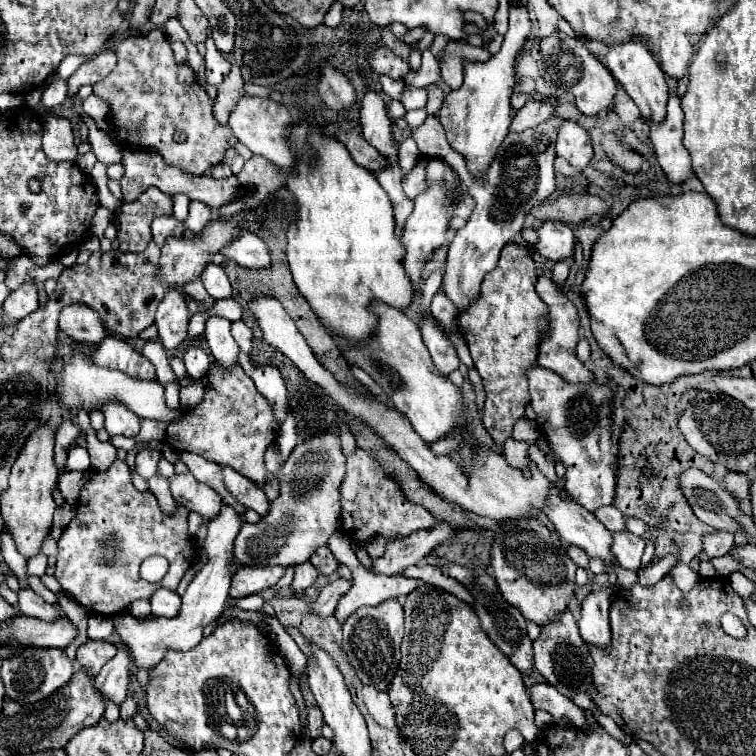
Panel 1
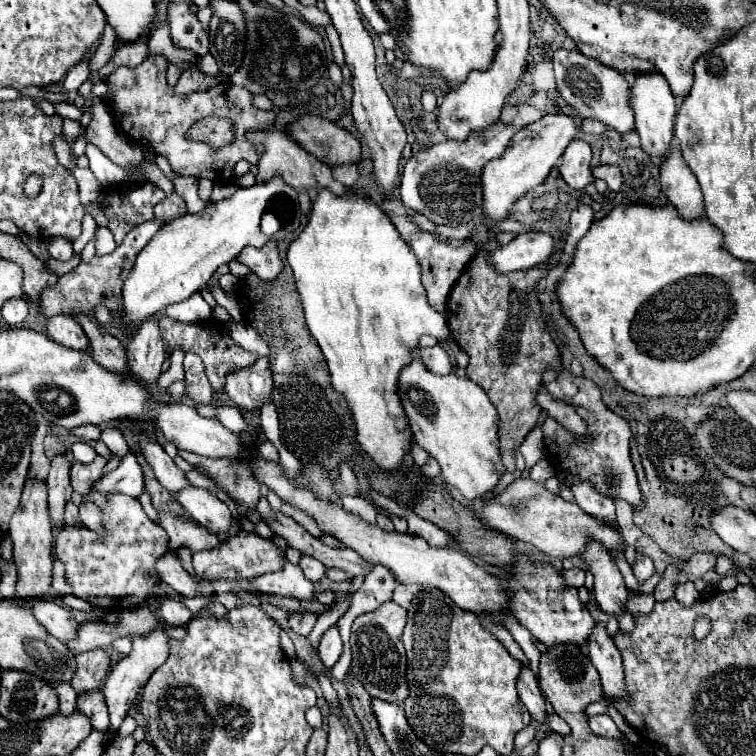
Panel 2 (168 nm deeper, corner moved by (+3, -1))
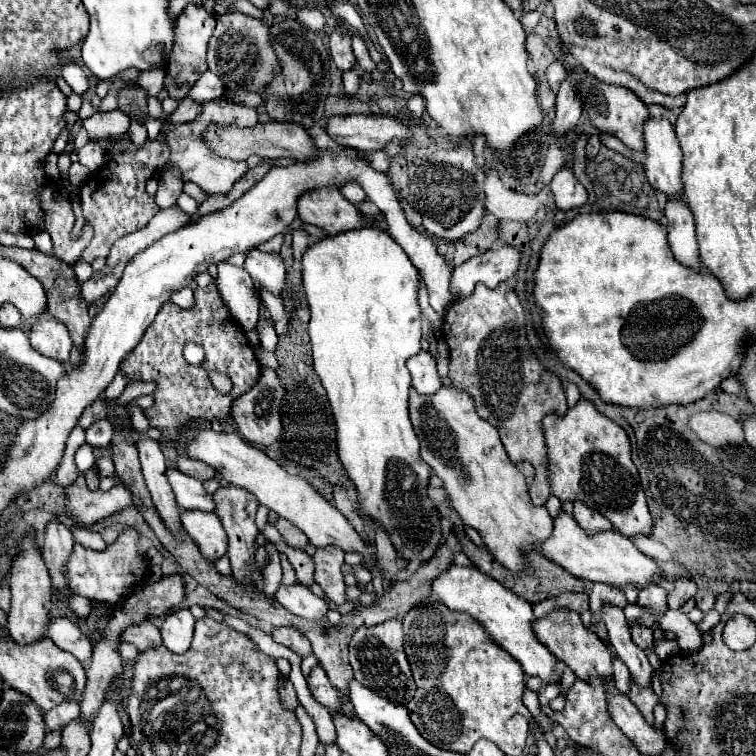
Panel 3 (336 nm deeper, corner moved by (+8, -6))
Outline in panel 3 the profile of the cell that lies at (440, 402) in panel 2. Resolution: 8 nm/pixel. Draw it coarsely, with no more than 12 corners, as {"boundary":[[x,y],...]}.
{"boundary":[[409,393],[421,457],[509,571],[553,531],[469,393]]}

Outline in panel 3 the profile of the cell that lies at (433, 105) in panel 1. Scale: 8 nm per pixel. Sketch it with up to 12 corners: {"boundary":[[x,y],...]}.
{"boundary":[[413,95],[407,101],[407,109],[413,117],[421,117],[425,101],[421,95]]}

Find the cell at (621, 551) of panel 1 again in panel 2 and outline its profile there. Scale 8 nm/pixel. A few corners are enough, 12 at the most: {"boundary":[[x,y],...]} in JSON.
{"boundary":[[638,554],[632,572],[644,582],[654,572],[654,562],[646,554]]}

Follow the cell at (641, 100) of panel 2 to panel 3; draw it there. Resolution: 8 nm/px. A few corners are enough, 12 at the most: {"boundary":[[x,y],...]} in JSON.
{"boundary":[[667,119],[645,123],[649,185],[683,199],[683,151]]}

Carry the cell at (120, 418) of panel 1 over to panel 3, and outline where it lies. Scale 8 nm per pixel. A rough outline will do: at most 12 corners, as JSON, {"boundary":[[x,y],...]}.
{"boundary":[[167,471],[181,509],[215,511],[203,483]]}

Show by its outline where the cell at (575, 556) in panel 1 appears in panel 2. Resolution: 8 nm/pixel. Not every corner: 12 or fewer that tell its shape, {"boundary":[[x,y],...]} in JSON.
{"boundary":[[582,568],[564,570],[568,586],[584,586]]}

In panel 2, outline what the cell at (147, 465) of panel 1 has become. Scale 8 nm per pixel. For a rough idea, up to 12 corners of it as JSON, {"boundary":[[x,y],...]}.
{"boundary":[[128,452],[116,470],[96,482],[102,494],[138,498],[144,470]]}

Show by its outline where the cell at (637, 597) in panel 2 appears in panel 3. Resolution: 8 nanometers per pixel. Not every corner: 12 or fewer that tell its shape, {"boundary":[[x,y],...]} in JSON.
{"boundary":[[633,625],[631,637],[635,645],[651,649],[653,631],[649,627]]}

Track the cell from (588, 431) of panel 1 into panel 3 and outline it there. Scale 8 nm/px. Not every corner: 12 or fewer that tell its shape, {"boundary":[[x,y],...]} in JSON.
{"boundary":[[573,503],[573,519],[589,535],[609,531],[611,523],[599,511]]}

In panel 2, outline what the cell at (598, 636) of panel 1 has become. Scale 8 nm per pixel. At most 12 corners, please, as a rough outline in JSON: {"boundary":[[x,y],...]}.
{"boundary":[[600,622],[588,656],[606,698],[626,696],[620,650]]}

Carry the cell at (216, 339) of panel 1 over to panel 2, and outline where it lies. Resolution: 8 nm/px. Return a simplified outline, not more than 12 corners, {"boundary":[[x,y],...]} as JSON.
{"boundary":[[268,358],[226,374],[226,394],[244,408],[272,396]]}

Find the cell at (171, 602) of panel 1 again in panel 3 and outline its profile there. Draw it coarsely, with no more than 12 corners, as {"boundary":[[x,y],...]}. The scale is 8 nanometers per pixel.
{"boundary":[[191,611],[169,613],[161,627],[163,645],[177,655],[193,639]]}

